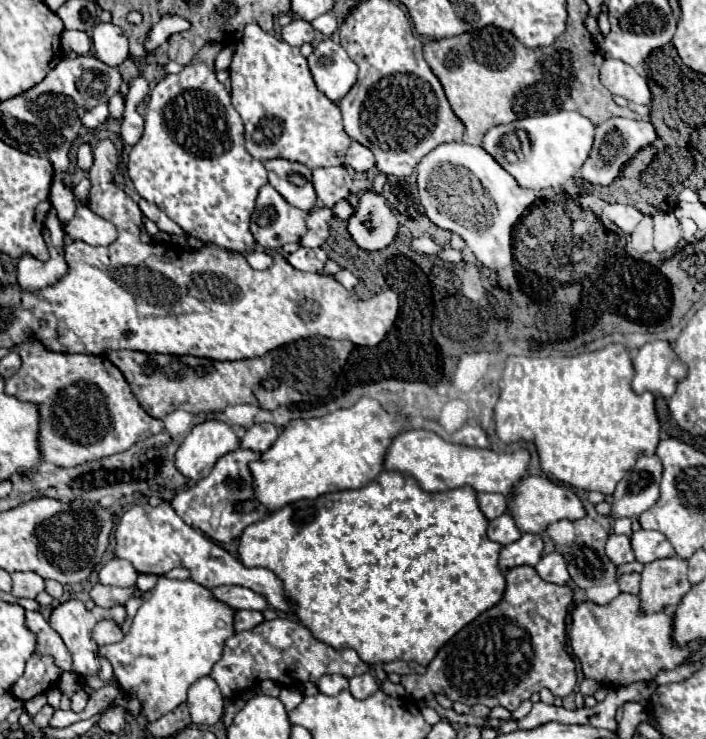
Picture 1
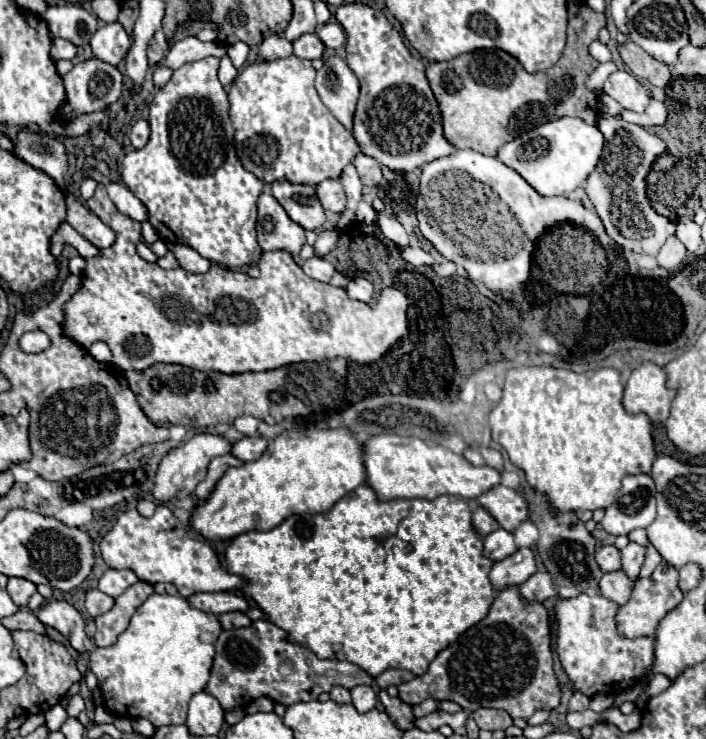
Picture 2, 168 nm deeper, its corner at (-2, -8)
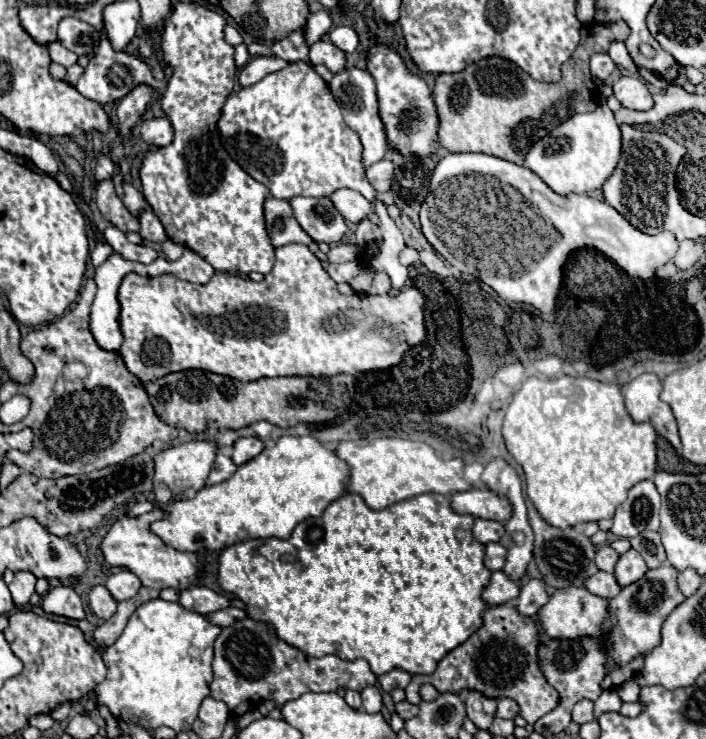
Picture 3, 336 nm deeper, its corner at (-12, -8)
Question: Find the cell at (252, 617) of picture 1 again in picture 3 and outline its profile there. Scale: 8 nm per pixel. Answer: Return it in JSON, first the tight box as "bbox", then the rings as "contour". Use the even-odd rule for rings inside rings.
{"bbox":[206,606,246,628],"contour":[[[228,606],[228,608],[222,608],[222,610],[216,610],[216,612],[208,614],[206,618],[208,618],[212,624],[218,624],[220,628],[224,628],[224,626],[230,626],[232,622],[236,622],[236,620],[240,620],[240,618],[246,618],[246,612],[240,610],[240,608]]]}

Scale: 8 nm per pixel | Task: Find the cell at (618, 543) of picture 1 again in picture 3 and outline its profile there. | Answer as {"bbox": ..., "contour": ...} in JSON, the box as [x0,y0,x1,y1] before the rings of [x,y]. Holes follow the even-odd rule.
{"bbox":[596,544,618,572],"contour":[[[604,544],[600,550],[596,550],[596,566],[604,572],[612,572],[614,566],[616,566],[616,560],[618,560],[618,554],[616,550],[612,550],[608,544]]]}

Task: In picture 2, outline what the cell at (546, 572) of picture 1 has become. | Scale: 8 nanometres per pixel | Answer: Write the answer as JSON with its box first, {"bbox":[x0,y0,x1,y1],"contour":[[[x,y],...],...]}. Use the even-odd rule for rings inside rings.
{"bbox":[520,572,558,602],"contour":[[[536,572],[534,576],[530,576],[522,586],[520,586],[520,594],[526,600],[536,600],[536,602],[544,602],[548,598],[554,598],[558,594],[558,588],[552,580],[552,576],[548,572]]]}

